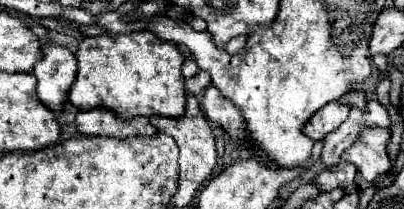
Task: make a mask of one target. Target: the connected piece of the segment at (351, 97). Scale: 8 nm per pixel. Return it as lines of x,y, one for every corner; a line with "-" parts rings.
350,90
348,94
344,94
342,98
338,98
338,104
346,104
350,108
364,108
366,110
366,94
362,90

